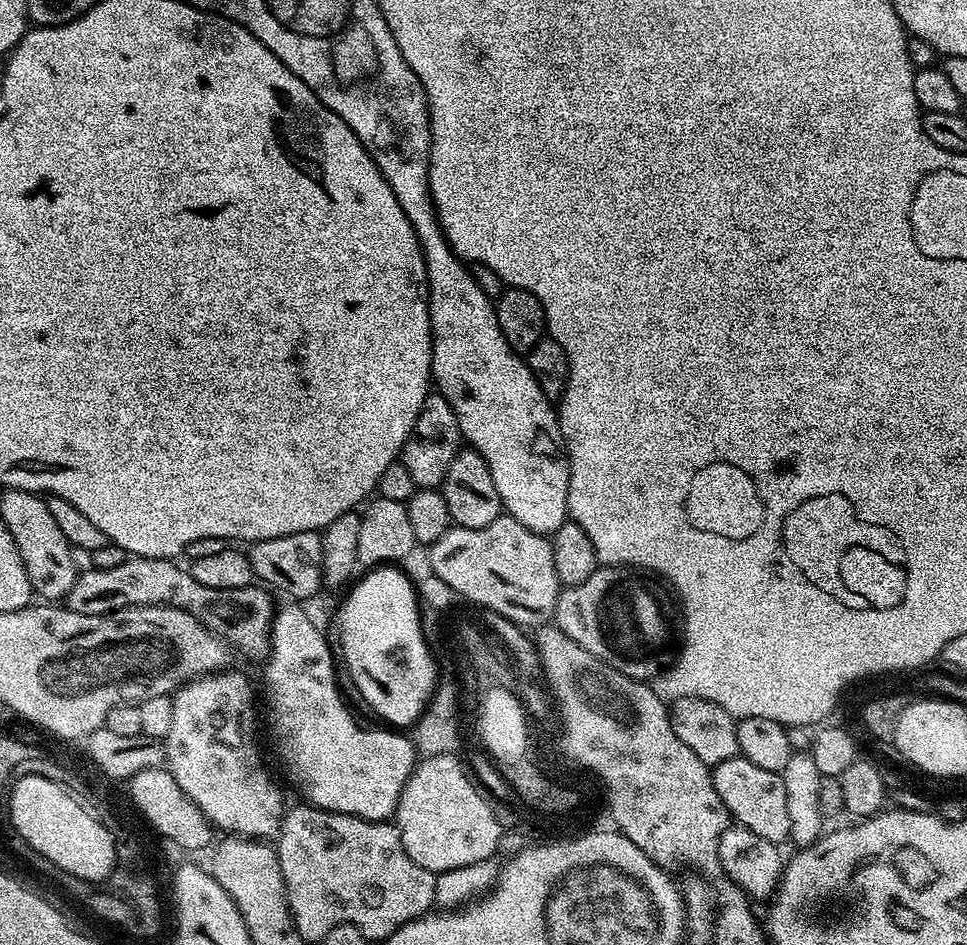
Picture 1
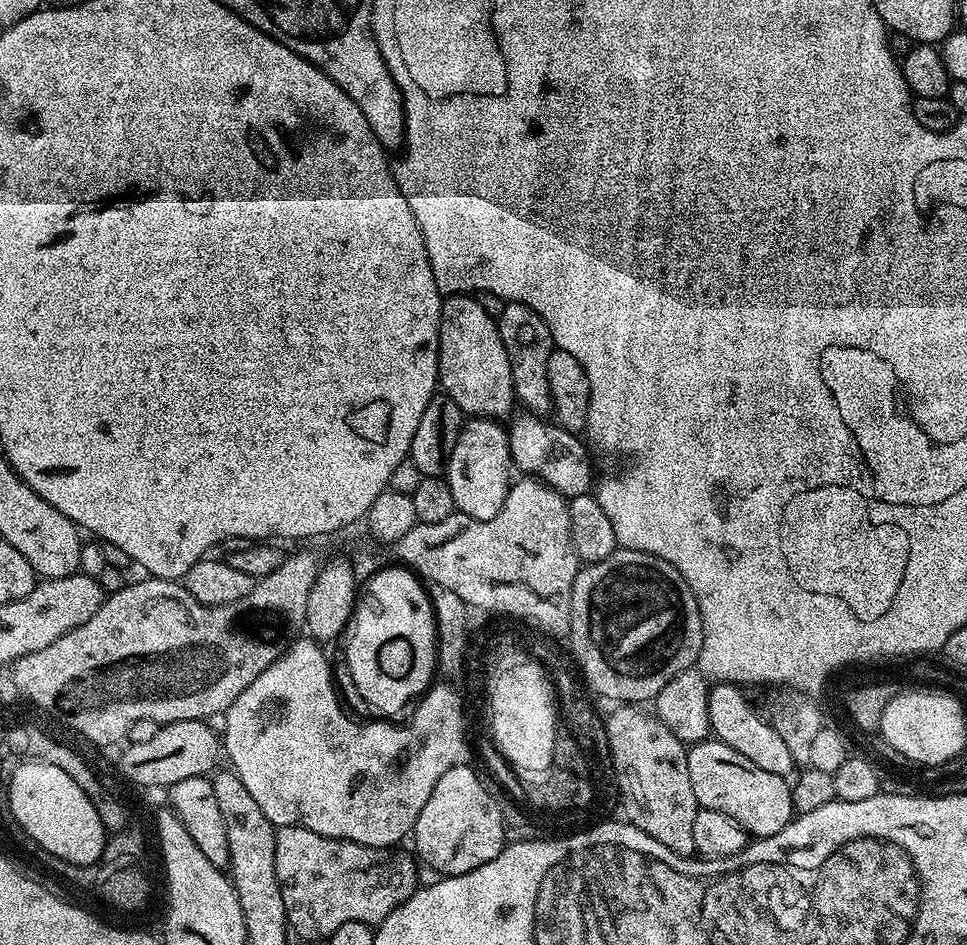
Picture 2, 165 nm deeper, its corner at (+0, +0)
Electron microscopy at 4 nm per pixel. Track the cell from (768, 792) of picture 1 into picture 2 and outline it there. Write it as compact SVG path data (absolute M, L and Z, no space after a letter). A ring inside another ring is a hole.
M715 738L701 740L699 744L688 748L688 769L690 786L694 786L694 798L701 808L718 810L726 814L752 838L763 838L778 834L794 819L792 807L792 785L770 770L761 770L754 766L750 758L730 750L723 742Z

